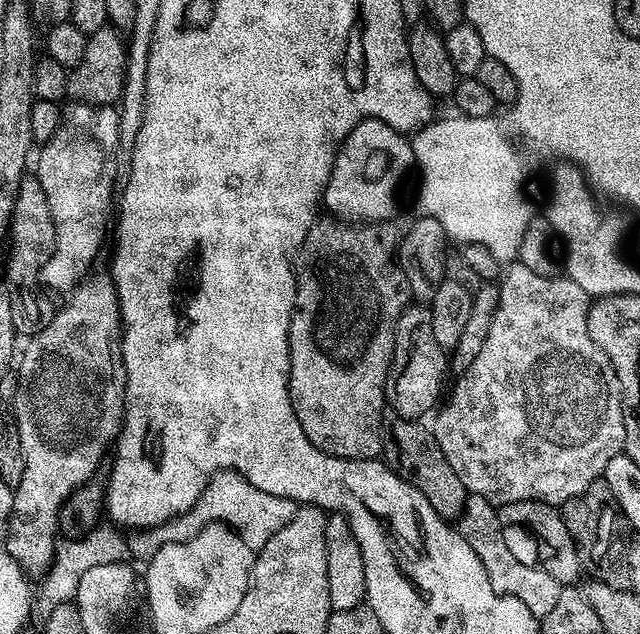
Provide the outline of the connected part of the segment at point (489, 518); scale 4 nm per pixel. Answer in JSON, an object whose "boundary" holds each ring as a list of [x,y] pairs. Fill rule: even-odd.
{"boundary":[[[469,495],[464,503],[464,510],[458,517],[458,531],[466,542],[470,542],[470,550],[478,554],[482,566],[486,566],[486,574],[490,578],[490,586],[502,596],[518,598],[518,602],[526,605],[526,610],[534,614],[537,618],[542,618],[550,614],[552,607],[558,603],[558,594],[562,590],[562,585],[546,570],[535,563],[523,564],[518,557],[512,553],[512,548],[508,545],[506,529],[500,522],[500,513],[497,505],[491,504],[486,498]]]}

